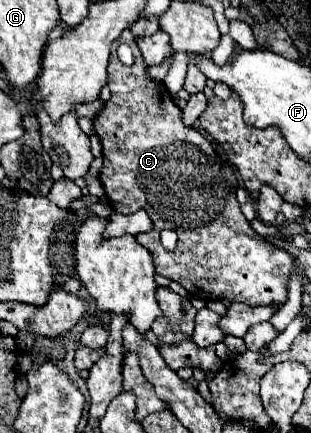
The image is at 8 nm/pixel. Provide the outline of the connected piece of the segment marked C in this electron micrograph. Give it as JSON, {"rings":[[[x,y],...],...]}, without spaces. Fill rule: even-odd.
{"rings":[[[123,30],[117,44],[113,44],[107,68],[107,86],[111,90],[111,98],[103,112],[93,120],[93,130],[99,134],[103,144],[103,168],[99,178],[111,208],[121,214],[137,210],[145,210],[149,214],[153,230],[147,234],[137,234],[137,242],[151,252],[155,272],[179,282],[191,296],[201,300],[227,298],[249,306],[283,306],[287,302],[287,286],[295,270],[295,258],[285,250],[271,246],[263,236],[253,232],[235,198],[235,170],[223,158],[217,158],[213,144],[201,132],[183,126],[181,108],[175,106],[167,88],[161,82],[151,80],[145,70],[147,66],[141,58],[141,52],[137,50],[133,34]],[[123,42],[135,46],[133,66],[125,66],[117,58],[117,46]],[[163,228],[171,228],[179,236],[177,248],[173,252],[167,252],[159,242],[159,232]]]}

